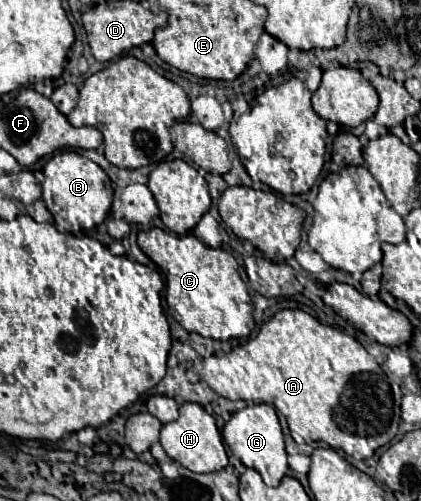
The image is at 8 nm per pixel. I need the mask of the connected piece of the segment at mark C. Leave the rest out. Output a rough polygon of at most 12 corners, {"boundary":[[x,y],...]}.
{"boundary":[[162,228],[138,246],[164,272],[182,328],[248,338],[254,304],[238,262]]}

